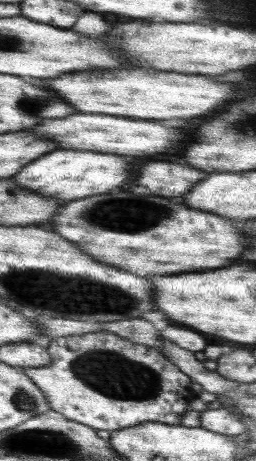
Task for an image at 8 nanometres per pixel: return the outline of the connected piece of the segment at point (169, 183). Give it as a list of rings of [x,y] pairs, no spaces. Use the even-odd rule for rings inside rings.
[[[151,162],[145,172],[137,176],[137,182],[157,196],[185,196],[193,186],[205,180],[209,174],[191,166],[171,164],[171,162]]]

